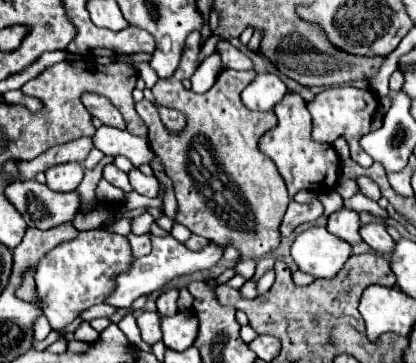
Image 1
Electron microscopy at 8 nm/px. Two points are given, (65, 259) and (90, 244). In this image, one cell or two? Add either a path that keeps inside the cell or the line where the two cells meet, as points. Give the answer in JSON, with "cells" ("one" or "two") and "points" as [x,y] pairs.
{"cells":"one","points":[[81,260]]}

